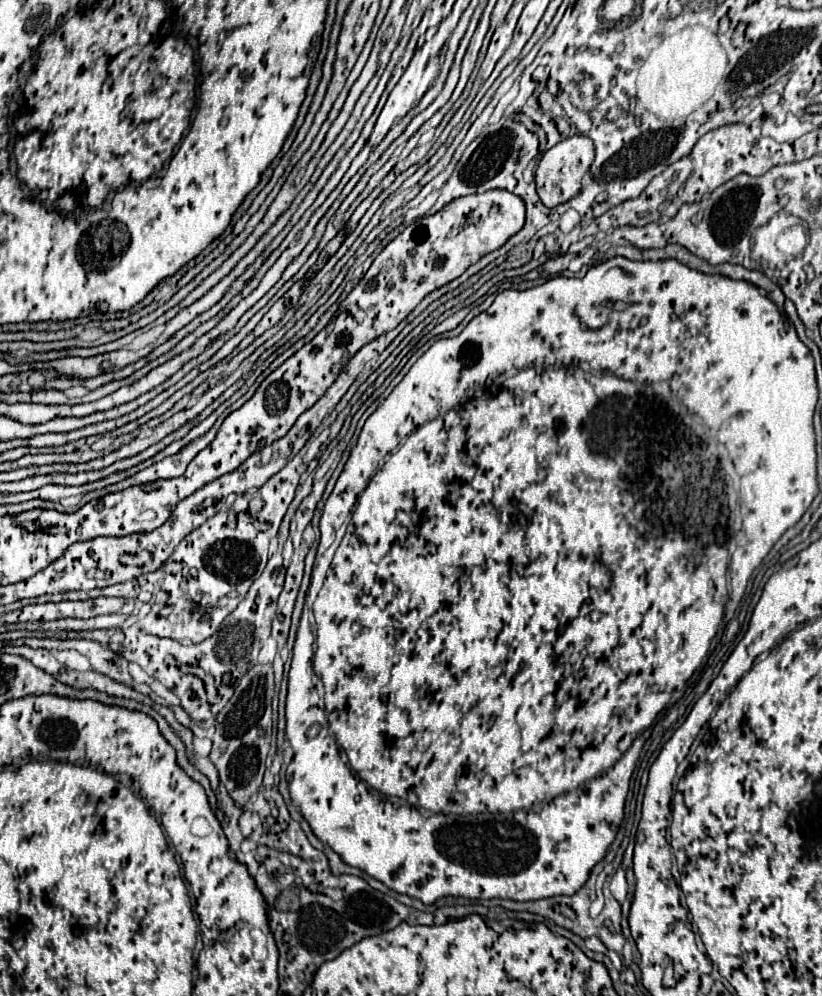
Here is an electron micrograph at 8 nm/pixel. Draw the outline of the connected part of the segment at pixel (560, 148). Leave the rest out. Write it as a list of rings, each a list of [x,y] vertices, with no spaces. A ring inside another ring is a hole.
[[[583,134],[569,136],[569,138],[561,140],[559,144],[555,144],[551,150],[547,150],[537,166],[537,172],[535,172],[537,194],[539,194],[541,202],[547,208],[555,208],[555,206],[571,200],[573,196],[577,196],[581,192],[581,180],[593,164],[593,156],[595,156],[593,140],[589,140]]]

